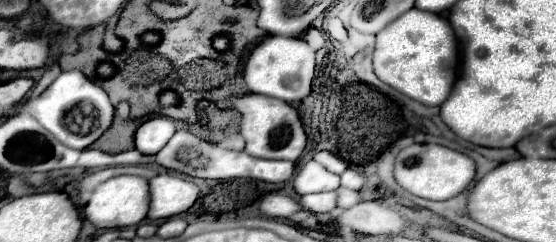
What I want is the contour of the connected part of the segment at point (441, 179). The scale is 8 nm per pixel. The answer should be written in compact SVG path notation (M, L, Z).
M414 143L398 153L396 165L394 165L394 177L398 185L406 189L408 193L422 199L430 199L430 201L446 201L460 195L472 183L474 175L476 175L474 159L442 145Z

